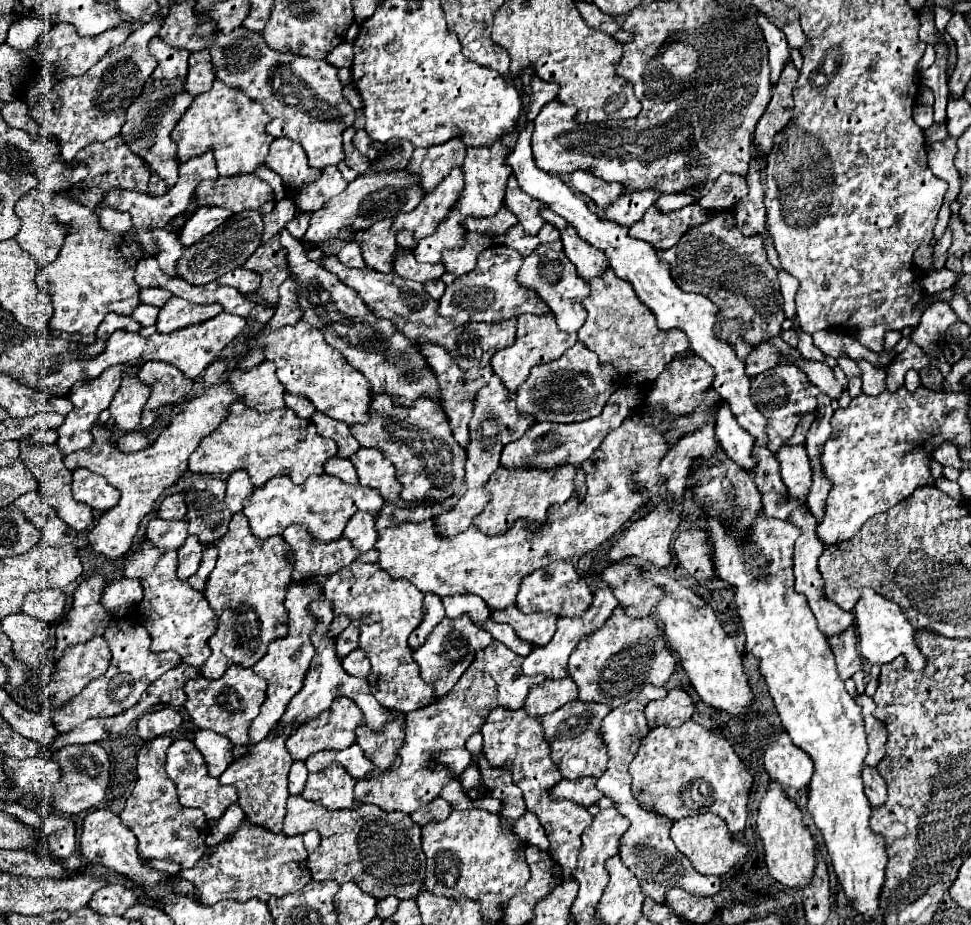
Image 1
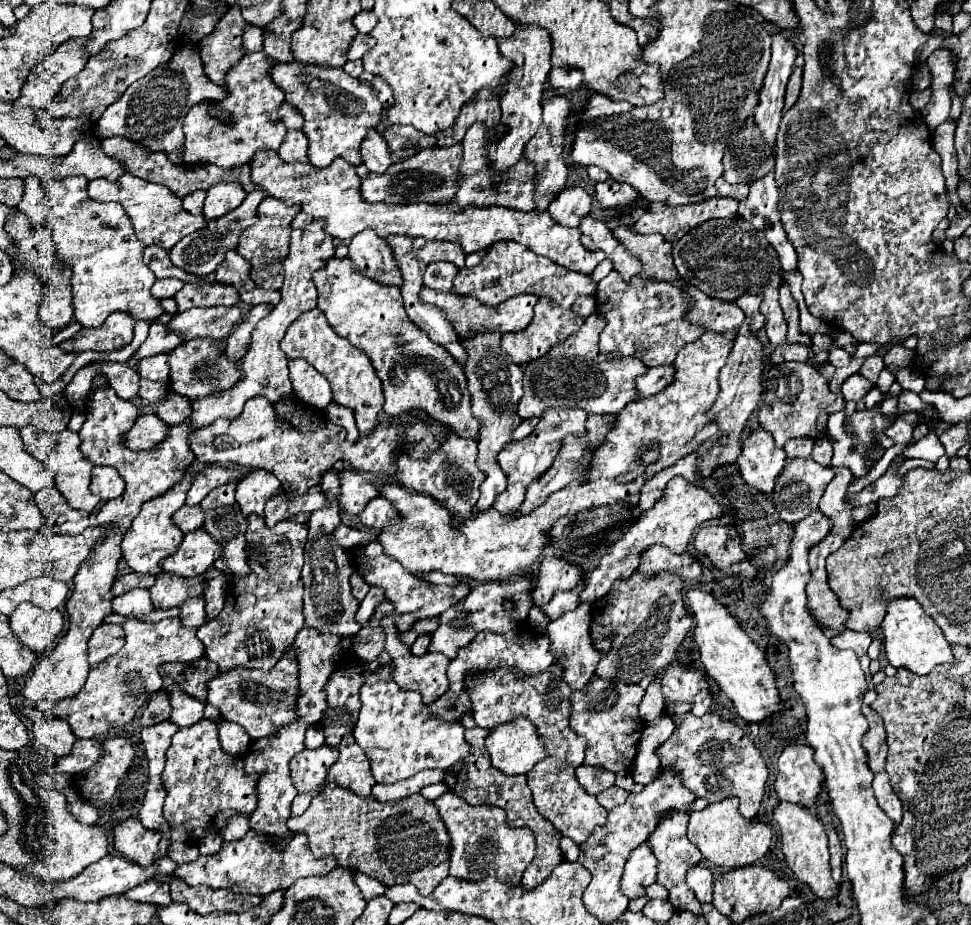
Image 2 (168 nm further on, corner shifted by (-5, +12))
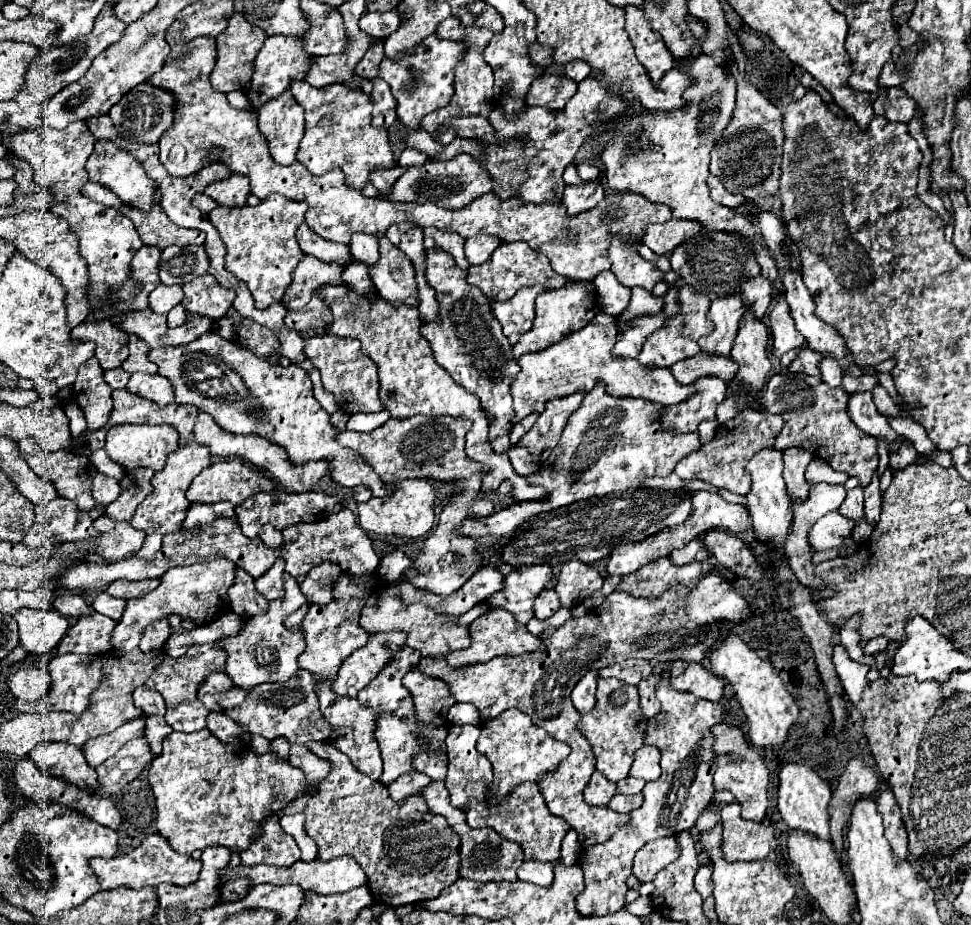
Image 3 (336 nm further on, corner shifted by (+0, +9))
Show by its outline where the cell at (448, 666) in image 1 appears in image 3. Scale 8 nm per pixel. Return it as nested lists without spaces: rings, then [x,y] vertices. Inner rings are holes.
[[[546,563],[512,569],[508,575],[504,575],[504,589],[488,597],[484,603],[490,609],[504,609],[512,613],[516,623],[526,625],[534,615],[534,597],[542,591],[542,587],[546,587],[550,579],[552,567]]]

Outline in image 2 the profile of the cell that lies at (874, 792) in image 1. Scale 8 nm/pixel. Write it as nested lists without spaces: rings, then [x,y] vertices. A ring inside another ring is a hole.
[[[885,772],[875,774],[873,780],[873,790],[875,790],[875,798],[879,802],[879,806],[885,810],[885,814],[891,816],[891,820],[895,822],[895,826],[899,826],[901,818],[903,818],[903,804],[899,800],[899,796],[893,792],[889,778]]]

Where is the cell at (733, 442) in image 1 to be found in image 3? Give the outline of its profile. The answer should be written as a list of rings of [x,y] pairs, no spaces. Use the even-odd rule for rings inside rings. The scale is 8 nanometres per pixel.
[[[772,447],[758,451],[746,465],[746,471],[752,477],[752,489],[746,495],[746,507],[752,517],[754,533],[760,541],[772,541],[778,547],[782,547],[782,533],[786,533],[786,525],[790,525],[790,497],[782,479],[782,465],[782,451]]]

